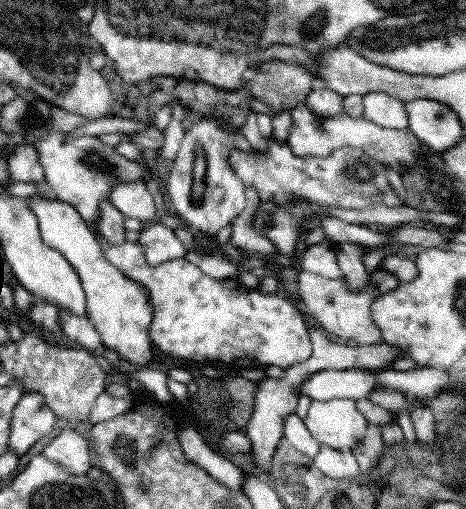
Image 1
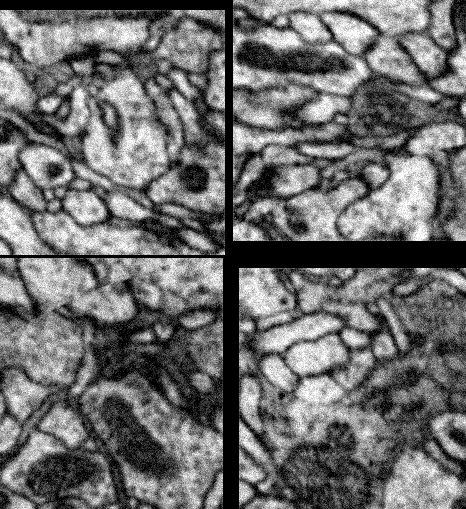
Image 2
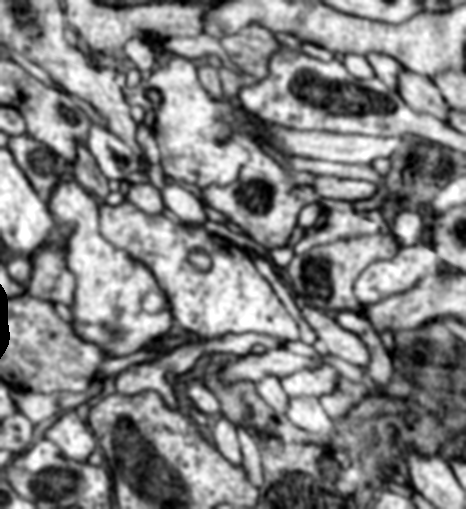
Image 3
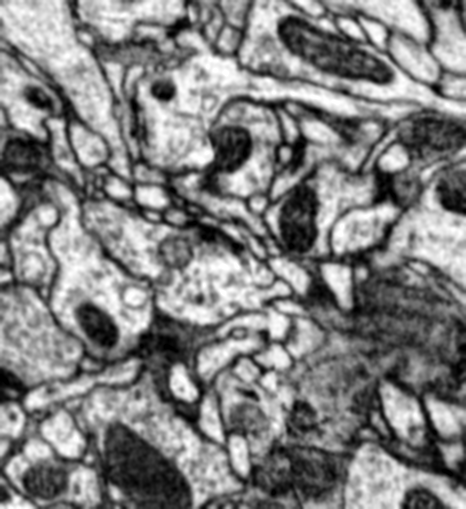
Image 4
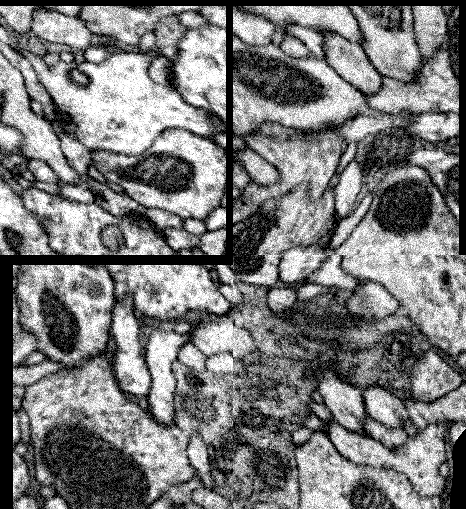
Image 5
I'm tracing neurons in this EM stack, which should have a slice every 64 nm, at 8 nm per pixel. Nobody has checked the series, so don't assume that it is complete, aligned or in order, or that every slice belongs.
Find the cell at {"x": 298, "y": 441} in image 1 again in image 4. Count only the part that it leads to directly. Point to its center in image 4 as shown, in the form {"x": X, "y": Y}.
{"x": 247, "y": 370}

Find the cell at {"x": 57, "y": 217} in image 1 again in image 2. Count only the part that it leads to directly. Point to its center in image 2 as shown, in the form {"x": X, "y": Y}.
{"x": 65, "y": 290}

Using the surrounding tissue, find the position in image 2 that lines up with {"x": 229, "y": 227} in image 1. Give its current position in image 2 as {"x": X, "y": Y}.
{"x": 157, "y": 187}

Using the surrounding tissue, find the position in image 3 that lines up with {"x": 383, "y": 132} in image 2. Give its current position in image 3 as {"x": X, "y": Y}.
{"x": 415, "y": 174}

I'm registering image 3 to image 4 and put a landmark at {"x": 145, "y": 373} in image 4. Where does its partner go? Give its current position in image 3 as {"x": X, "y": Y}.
{"x": 160, "y": 380}

